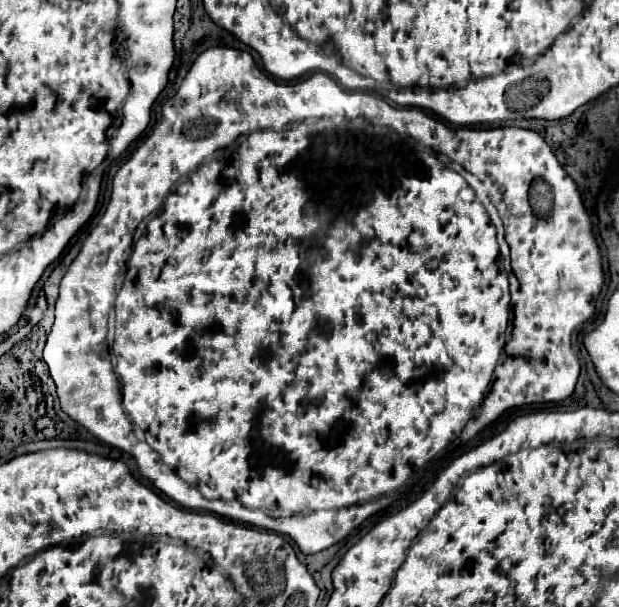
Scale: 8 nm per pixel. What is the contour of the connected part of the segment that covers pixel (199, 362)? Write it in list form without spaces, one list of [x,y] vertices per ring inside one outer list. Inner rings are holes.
[[[207,48],[207,50],[205,50],[205,52],[201,52],[201,54],[199,54],[199,56],[197,56],[197,60],[195,60],[195,62],[193,62],[193,66],[191,66],[191,68],[189,68],[189,72],[187,72],[187,76],[185,76],[185,80],[183,80],[183,84],[181,84],[181,88],[179,88],[179,90],[177,90],[177,94],[175,94],[175,96],[173,96],[173,98],[171,98],[171,100],[167,100],[167,104],[163,104],[163,120],[161,120],[161,124],[159,124],[159,126],[157,126],[157,128],[155,128],[155,130],[153,130],[153,132],[151,132],[151,136],[149,136],[149,138],[147,138],[147,140],[145,140],[145,142],[143,142],[143,144],[141,144],[141,146],[139,146],[139,148],[137,148],[137,150],[135,150],[135,154],[133,154],[133,156],[131,156],[131,158],[129,158],[129,160],[127,160],[127,162],[125,162],[125,164],[123,164],[123,166],[121,166],[121,168],[119,168],[119,170],[117,170],[117,174],[115,174],[115,176],[113,176],[113,190],[111,190],[111,200],[109,200],[109,204],[107,204],[107,210],[105,210],[105,214],[103,214],[103,216],[101,216],[101,220],[99,220],[99,224],[97,224],[97,226],[95,226],[95,228],[93,228],[93,230],[91,230],[91,232],[89,232],[89,234],[87,234],[87,238],[85,238],[85,240],[83,240],[83,246],[81,246],[81,250],[79,250],[79,254],[77,254],[77,256],[75,256],[75,260],[73,260],[73,262],[71,262],[71,266],[69,266],[69,268],[67,268],[67,272],[65,272],[65,276],[63,276],[63,280],[61,280],[61,284],[59,284],[59,298],[57,298],[57,306],[55,306],[55,322],[53,322],[53,328],[51,328],[51,332],[49,332],[49,338],[47,338],[47,344],[45,344],[45,352],[43,352],[43,358],[45,358],[45,362],[47,362],[47,365],[48,365],[48,367],[49,367],[49,374],[50,374],[50,376],[51,376],[51,378],[53,378],[53,380],[54,380],[54,383],[55,383],[55,385],[56,385],[56,392],[57,392],[57,396],[58,396],[58,398],[59,398],[59,400],[60,400],[60,406],[61,406],[61,409],[62,409],[62,410],[63,410],[63,412],[65,412],[65,413],[66,413],[66,414],[69,414],[69,416],[71,416],[71,418],[73,418],[73,420],[75,420],[75,422],[79,422],[79,424],[81,424],[81,426],[85,426],[85,428],[87,428],[87,430],[89,430],[89,432],[91,432],[91,434],[95,434],[95,436],[97,436],[97,438],[99,438],[99,440],[103,440],[103,442],[107,442],[107,444],[111,444],[111,446],[115,446],[115,448],[119,448],[119,450],[125,450],[125,452],[129,452],[129,454],[131,454],[131,456],[133,456],[133,458],[135,458],[135,460],[137,460],[137,466],[139,466],[139,472],[141,472],[141,476],[145,476],[145,478],[149,478],[149,480],[151,480],[151,482],[153,482],[153,484],[155,484],[155,486],[157,486],[157,488],[159,488],[159,490],[161,490],[161,492],[165,492],[165,494],[167,494],[167,496],[169,496],[169,498],[173,498],[173,500],[175,500],[175,502],[179,502],[179,504],[183,504],[183,506],[185,506],[185,508],[193,508],[193,510],[207,510],[207,512],[213,512],[213,514],[217,514],[217,515],[219,515],[219,516],[224,516],[224,517],[227,517],[227,518],[229,518],[229,517],[230,517],[230,518],[231,518],[231,520],[233,520],[233,521],[236,521],[236,522],[240,522],[240,523],[244,523],[244,524],[247,524],[247,525],[252,525],[252,526],[254,526],[254,527],[256,527],[256,528],[265,528],[265,530],[273,530],[273,532],[279,532],[279,534],[287,534],[287,532],[291,532],[291,538],[293,538],[293,540],[295,540],[295,542],[297,542],[297,546],[299,546],[299,548],[301,548],[301,552],[303,552],[303,554],[315,554],[315,552],[321,552],[321,550],[325,550],[325,548],[329,548],[329,546],[333,546],[333,544],[337,544],[337,542],[339,542],[339,540],[343,540],[343,538],[345,538],[345,536],[349,536],[349,535],[350,535],[350,534],[351,534],[351,533],[352,533],[352,532],[353,532],[353,531],[354,531],[354,529],[355,529],[355,530],[356,530],[356,529],[357,529],[357,528],[359,528],[359,527],[360,527],[360,526],[361,526],[361,524],[362,524],[362,523],[363,523],[363,522],[364,522],[364,521],[365,521],[365,520],[366,520],[366,519],[367,519],[367,518],[369,518],[369,516],[371,516],[371,514],[375,514],[375,512],[378,512],[378,511],[380,511],[380,510],[383,510],[383,509],[386,509],[386,508],[388,508],[388,507],[389,507],[389,500],[387,500],[387,502],[388,502],[388,504],[387,504],[387,505],[386,505],[386,507],[384,507],[384,506],[383,506],[383,504],[384,504],[384,503],[386,503],[386,500],[384,500],[384,502],[383,502],[383,501],[382,501],[382,500],[374,500],[374,501],[371,501],[371,498],[375,498],[375,496],[379,496],[379,494],[385,494],[385,492],[391,492],[391,490],[395,490],[395,488],[399,488],[399,486],[401,486],[401,484],[403,484],[403,478],[405,478],[405,476],[403,476],[403,474],[407,474],[407,472],[409,472],[409,470],[411,470],[411,468],[421,468],[421,466],[425,466],[425,464],[427,464],[427,462],[429,462],[429,460],[431,460],[431,458],[435,458],[435,456],[437,456],[437,452],[441,452],[441,450],[443,450],[443,448],[447,448],[447,446],[449,446],[449,444],[451,444],[451,442],[453,442],[453,440],[455,440],[455,438],[457,438],[457,436],[459,436],[459,434],[461,434],[461,435],[460,435],[460,439],[461,439],[461,442],[462,442],[462,443],[466,443],[466,442],[468,442],[468,441],[469,441],[469,440],[471,440],[471,439],[472,439],[472,438],[474,438],[474,437],[475,437],[475,436],[476,436],[476,435],[477,435],[477,434],[478,434],[478,433],[480,433],[480,432],[481,432],[481,431],[482,431],[482,430],[483,430],[483,428],[485,428],[485,426],[487,426],[487,424],[492,424],[492,423],[494,423],[494,422],[495,422],[495,421],[496,421],[496,419],[497,419],[497,418],[498,418],[498,419],[499,419],[499,418],[500,418],[500,417],[501,417],[501,416],[502,416],[502,415],[503,415],[503,414],[504,414],[504,413],[506,413],[506,412],[505,412],[505,410],[507,410],[507,412],[508,412],[508,411],[510,411],[510,410],[512,410],[512,409],[514,409],[514,408],[515,408],[515,409],[516,409],[516,408],[517,408],[517,406],[523,406],[523,404],[537,404],[537,402],[559,402],[559,400],[565,400],[565,398],[567,398],[567,396],[569,396],[569,394],[571,394],[571,392],[573,392],[573,388],[575,388],[575,382],[577,382],[577,378],[579,378],[579,360],[577,360],[577,356],[575,356],[575,354],[573,354],[573,350],[571,350],[571,334],[573,334],[573,330],[575,330],[575,328],[577,328],[577,326],[581,326],[581,324],[583,324],[583,322],[587,322],[587,320],[589,320],[589,318],[591,318],[591,316],[593,316],[593,312],[595,312],[595,306],[593,306],[593,298],[595,298],[595,296],[597,296],[597,294],[599,294],[599,292],[601,292],[601,286],[603,286],[603,268],[601,268],[601,254],[599,254],[599,246],[597,246],[597,242],[595,242],[595,236],[593,236],[593,230],[591,230],[591,220],[589,220],[589,216],[587,216],[587,212],[585,212],[585,208],[583,208],[583,202],[581,202],[581,196],[579,196],[579,192],[577,192],[577,186],[575,186],[575,182],[573,182],[573,180],[571,180],[571,176],[569,176],[569,174],[567,174],[567,172],[565,172],[565,170],[563,170],[563,168],[561,168],[561,164],[559,164],[559,162],[557,162],[557,158],[555,158],[555,154],[553,154],[553,152],[551,152],[551,148],[549,148],[549,146],[547,146],[547,142],[545,142],[545,140],[543,140],[543,138],[541,138],[541,134],[537,134],[537,132],[533,132],[533,130],[523,130],[523,128],[513,128],[513,126],[499,126],[499,128],[483,128],[483,130],[481,130],[481,128],[459,128],[459,130],[451,130],[451,128],[447,128],[447,126],[445,126],[445,124],[443,124],[443,122],[439,122],[439,120],[435,120],[435,118],[431,118],[431,116],[427,116],[427,114],[425,114],[425,111],[424,111],[424,110],[422,110],[422,109],[420,109],[420,108],[417,108],[417,107],[403,107],[403,108],[396,108],[396,106],[393,106],[393,105],[390,105],[390,104],[387,104],[387,102],[385,102],[385,100],[381,100],[381,98],[375,98],[375,96],[371,96],[371,94],[367,94],[367,92],[351,92],[351,90],[345,90],[345,88],[341,88],[341,86],[337,86],[337,82],[335,82],[335,80],[333,80],[333,78],[331,78],[331,76],[329,76],[329,74],[323,74],[323,72],[315,72],[315,74],[311,74],[311,76],[307,76],[307,78],[301,78],[301,80],[293,80],[293,82],[277,82],[277,80],[273,80],[273,78],[269,78],[269,76],[265,76],[265,74],[263,74],[263,72],[261,72],[261,70],[259,70],[259,68],[257,68],[257,64],[255,64],[255,60],[253,60],[253,56],[251,56],[251,54],[249,54],[249,52],[243,52],[243,50],[235,50],[235,48]],[[325,116],[343,116],[343,118],[347,118],[347,120],[355,120],[355,118],[365,118],[365,120],[367,120],[367,122],[365,122],[365,120],[355,120],[355,122],[345,122],[345,120],[323,120],[323,130],[321,130],[321,132],[317,132],[317,130],[315,130],[315,128],[313,128],[313,126],[307,126],[307,124],[303,124],[303,122],[301,122],[301,120],[307,120],[307,118],[325,118]],[[227,144],[229,144],[229,148],[227,148],[227,150],[223,150],[223,152],[219,152],[219,154],[217,154],[217,156],[215,156],[215,158],[211,158],[211,160],[205,160],[205,158],[207,158],[207,156],[211,156],[211,154],[213,154],[213,152],[215,152],[215,150],[221,150],[221,148],[225,148],[225,146],[227,146]],[[141,220],[147,220],[147,224],[145,224],[145,228],[147,228],[147,232],[145,232],[145,234],[143,234],[143,236],[141,236],[141,238],[139,238],[139,240],[137,240],[137,242],[135,242],[135,248],[133,248],[133,254],[131,254],[131,258],[129,258],[129,262],[127,262],[127,252],[131,252],[131,242],[133,242],[133,232],[135,232],[135,228],[137,228],[137,226],[139,226],[139,222],[141,222]],[[413,232],[419,232],[419,234],[421,234],[421,238],[423,238],[423,240],[425,240],[425,246],[423,246],[423,248],[421,248],[421,250],[417,250],[417,252],[415,252],[415,254],[413,254],[413,252],[411,252],[411,234],[413,234]],[[507,273],[508,273],[508,274],[514,274],[514,275],[515,275],[515,276],[517,276],[517,280],[519,280],[519,286],[521,286],[521,292],[523,292],[523,294],[525,294],[525,296],[535,296],[535,310],[533,310],[533,312],[539,312],[539,320],[541,320],[541,328],[539,328],[539,332],[541,332],[541,330],[543,330],[543,332],[541,332],[541,334],[539,334],[539,338],[537,338],[537,336],[535,336],[535,338],[533,338],[533,340],[531,340],[531,342],[529,342],[529,346],[527,346],[527,348],[521,348],[521,354],[511,354],[511,356],[507,356],[507,358],[504,358],[504,360],[505,360],[505,362],[503,362],[503,363],[502,363],[502,364],[500,364],[500,363],[498,363],[498,364],[497,364],[497,360],[499,360],[499,354],[501,354],[501,350],[503,350],[503,346],[505,346],[505,328],[507,328],[507,322],[509,322],[509,314],[511,314],[511,304],[509,304],[509,282],[507,282]],[[435,288],[437,288],[437,292],[435,292],[435,294],[437,294],[437,324],[433,324],[433,322],[431,322],[431,324],[429,324],[429,322],[427,322],[427,310],[429,310],[429,306],[427,306],[427,302],[429,302],[429,294],[433,294],[433,290],[435,290]],[[111,304],[115,304],[115,314],[117,314],[117,330],[115,330],[115,342],[113,342],[113,352],[115,352],[115,354],[117,354],[117,358],[114,358],[114,354],[113,354],[113,353],[112,353],[112,352],[111,352],[111,348],[110,348],[110,347],[109,347],[109,346],[108,346],[108,344],[107,344],[107,340],[105,340],[105,336],[107,336],[107,331],[108,331],[108,327],[107,327],[107,314],[109,314],[109,310],[111,310]],[[309,390],[327,390],[327,392],[323,392],[323,398],[309,398],[309,394],[307,394],[307,392],[309,392]],[[151,448],[155,448],[155,452],[159,452],[159,454],[161,454],[161,456],[163,456],[163,460],[167,460],[167,464],[169,464],[169,466],[171,466],[171,468],[173,468],[173,470],[175,470],[175,472],[177,472],[177,476],[175,476],[175,472],[171,472],[171,468],[167,468],[167,464],[165,464],[165,462],[163,462],[163,460],[161,460],[161,458],[159,458],[159,454],[155,454],[155,452],[153,452],[153,450],[151,450]],[[311,498],[313,498],[313,500],[315,500],[315,508],[317,508],[317,510],[309,510],[309,504],[307,504],[307,502],[311,502]]]

